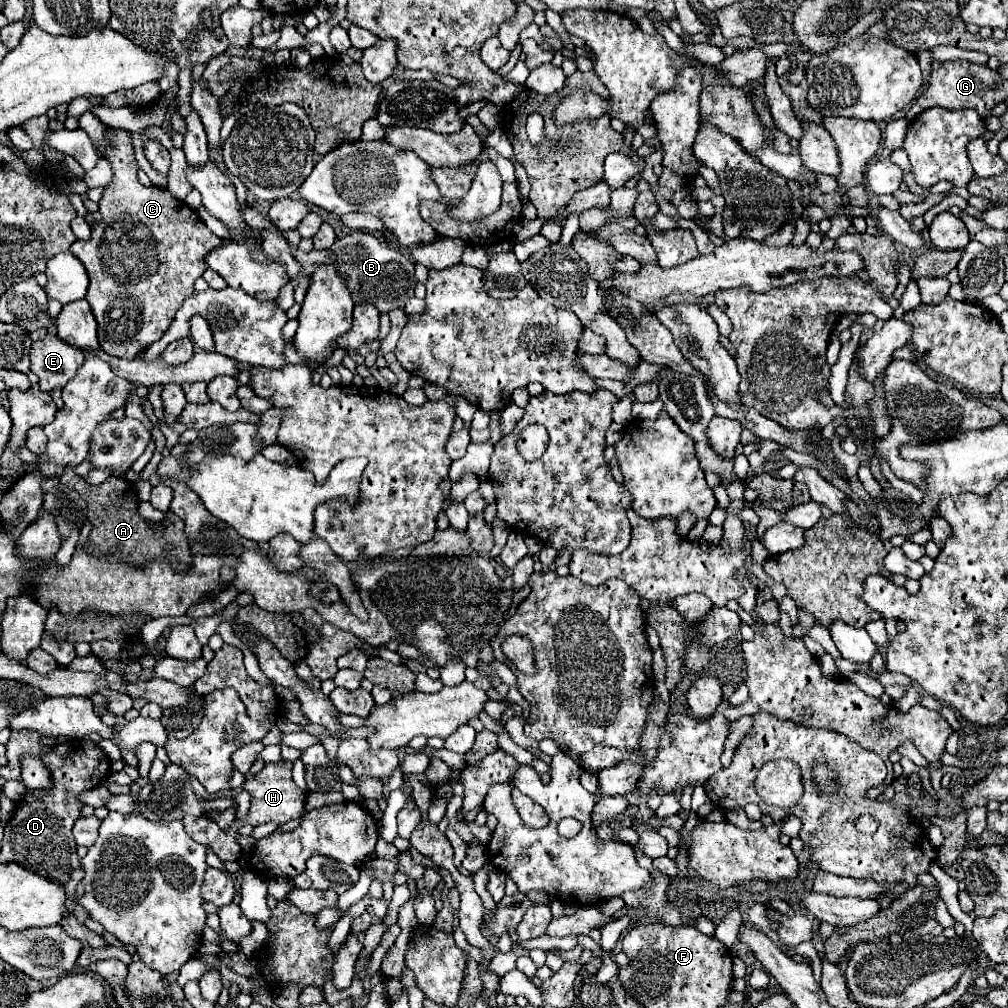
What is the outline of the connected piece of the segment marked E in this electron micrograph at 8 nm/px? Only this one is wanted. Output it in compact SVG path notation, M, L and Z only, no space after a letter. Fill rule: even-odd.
M46 336L30 348L30 370L38 376L38 386L42 392L64 388L64 384L76 376L82 360L84 352L66 344L58 336Z

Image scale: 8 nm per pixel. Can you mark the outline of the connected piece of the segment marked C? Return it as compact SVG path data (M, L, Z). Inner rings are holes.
M108 128L106 142L106 158L114 168L114 178L106 186L100 200L102 222L92 228L90 240L76 240L70 252L82 260L90 276L86 300L90 302L94 318L98 322L100 348L110 356L132 360L150 344L162 338L182 302L190 296L190 292L194 292L194 282L208 268L204 256L210 250L218 248L222 240L206 228L196 210L192 210L186 202L174 198L166 188L142 186L138 182L138 164L134 158L130 132ZM110 142L114 142L116 148L110 148Z

